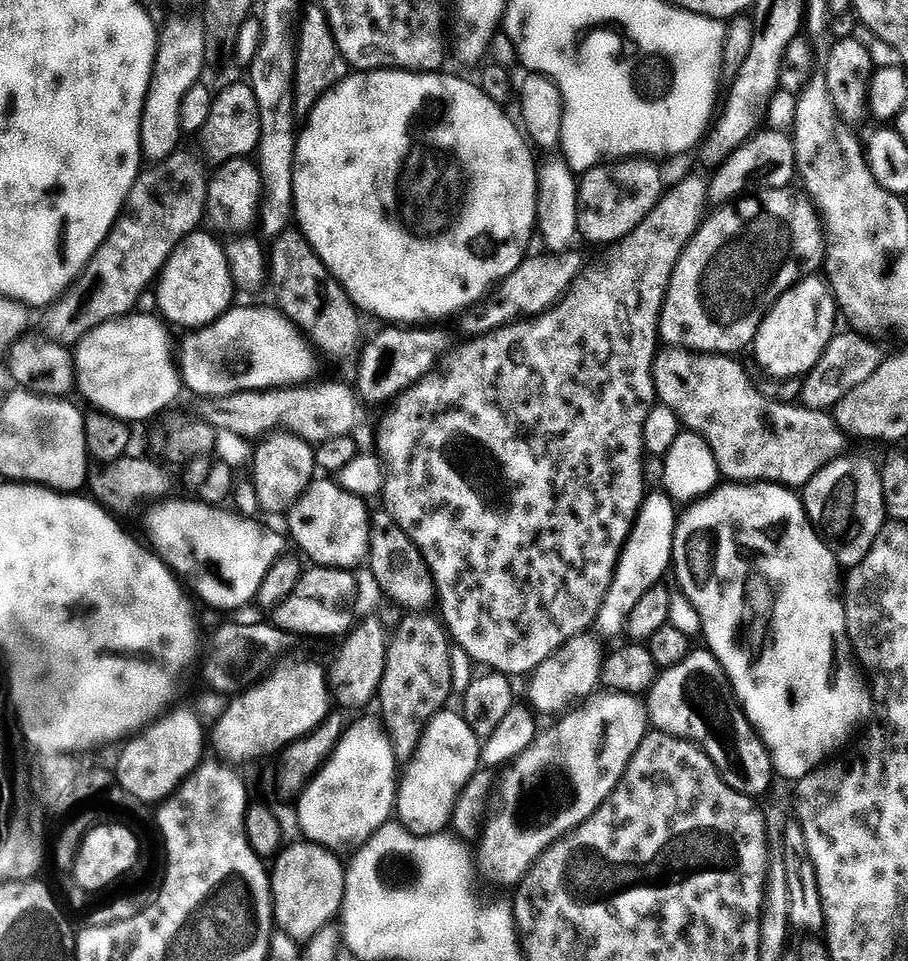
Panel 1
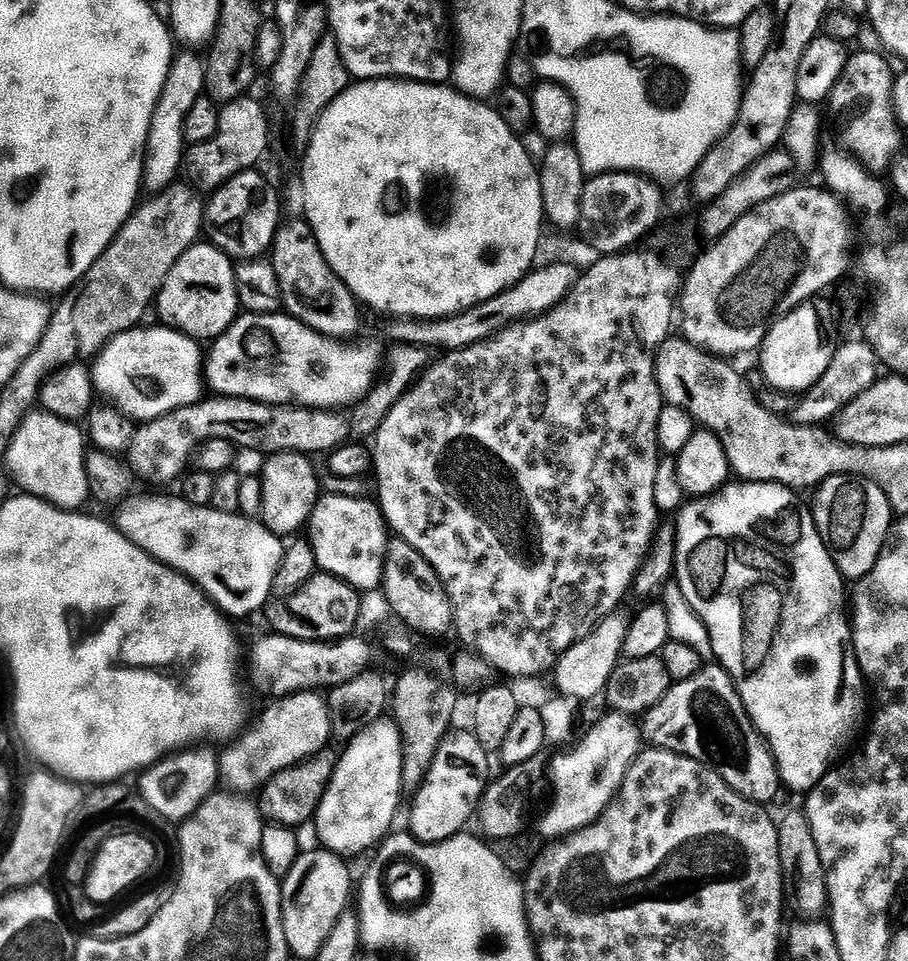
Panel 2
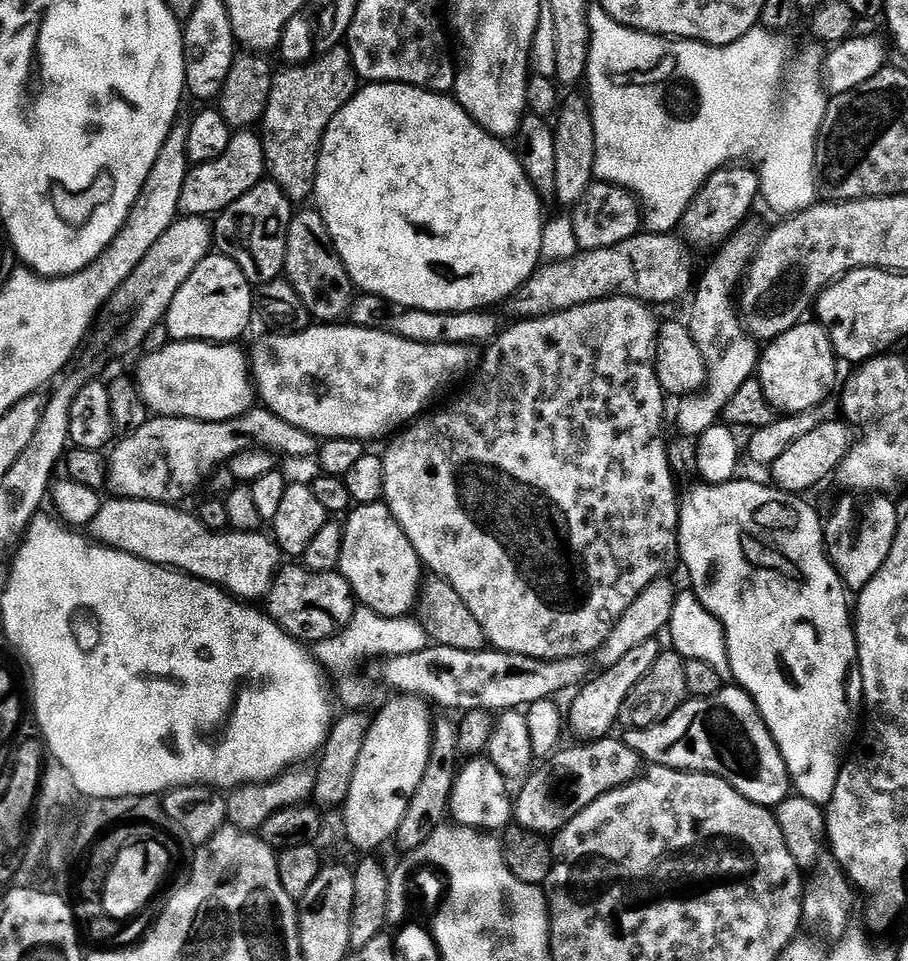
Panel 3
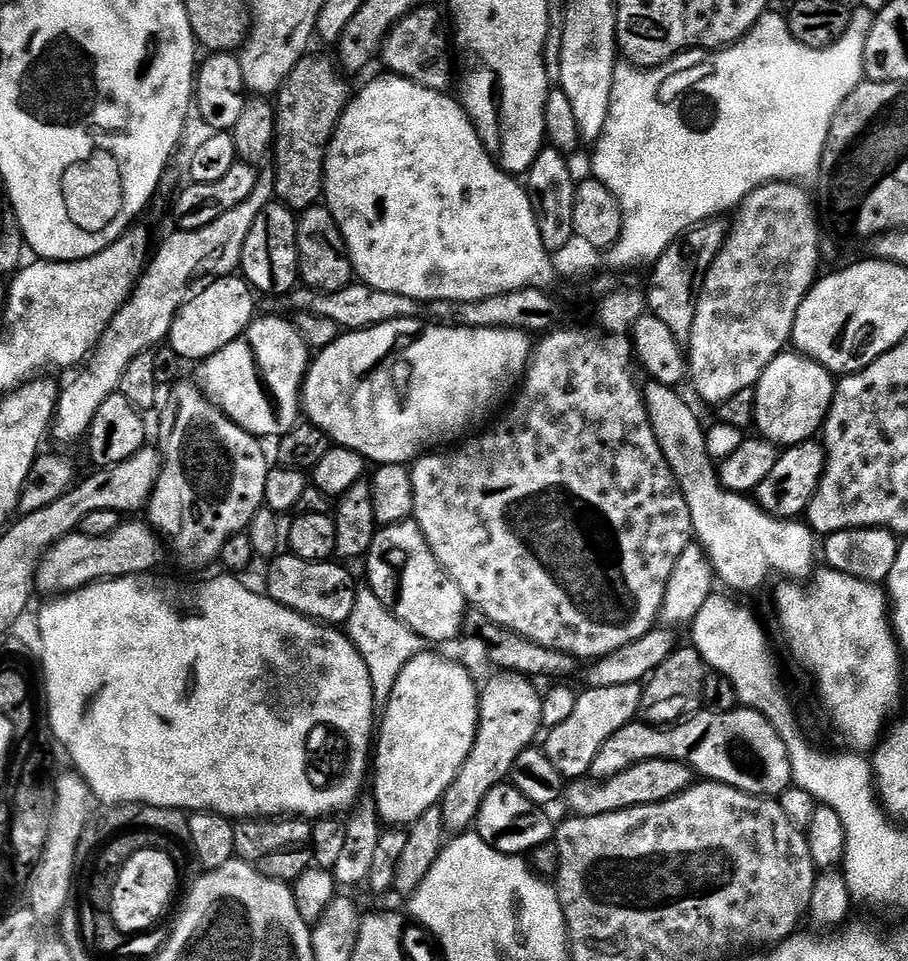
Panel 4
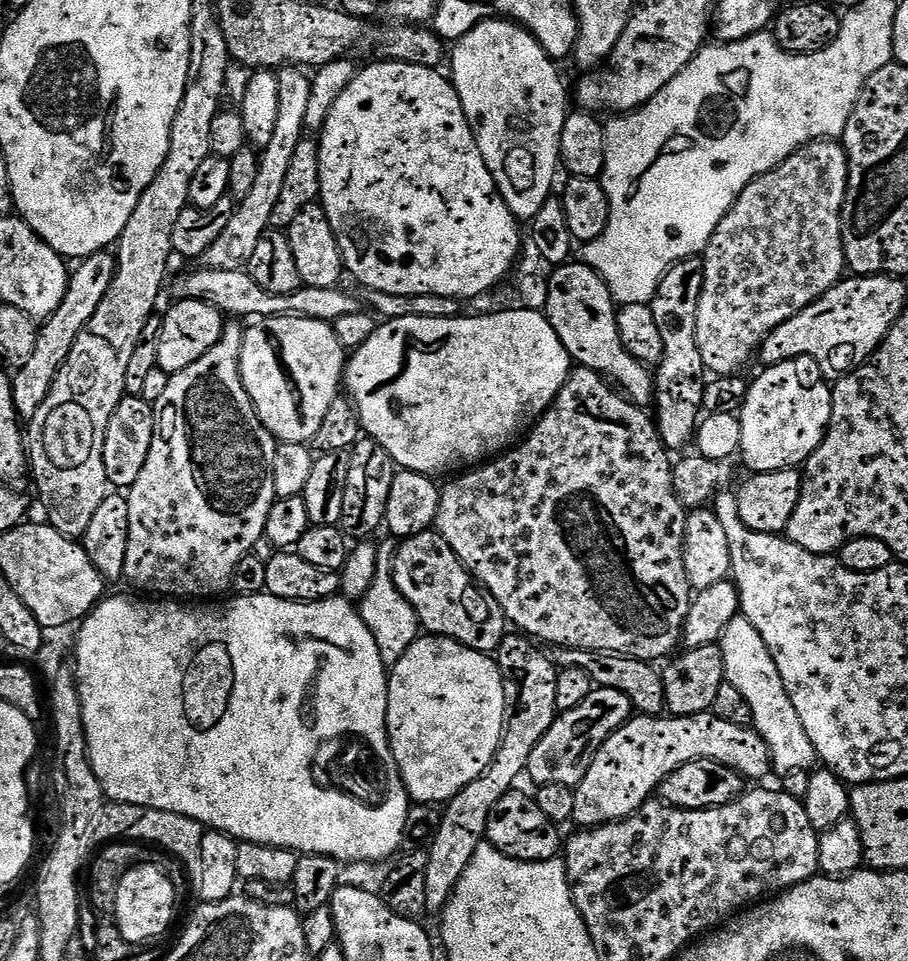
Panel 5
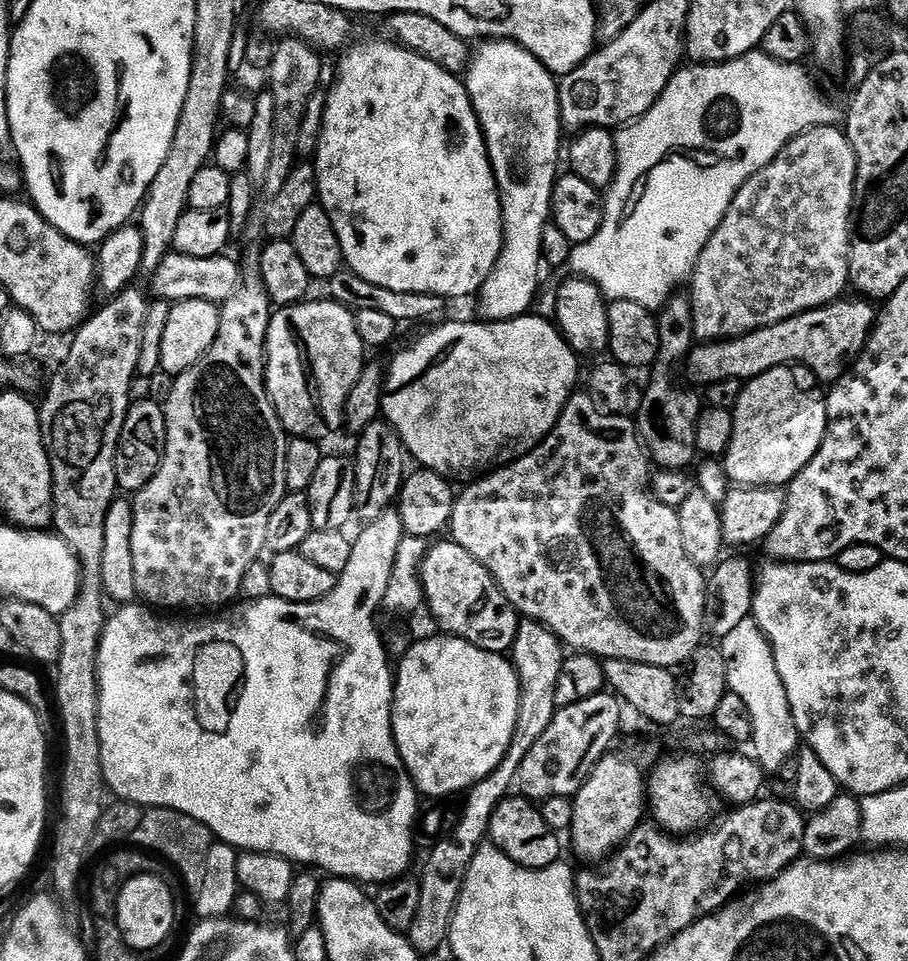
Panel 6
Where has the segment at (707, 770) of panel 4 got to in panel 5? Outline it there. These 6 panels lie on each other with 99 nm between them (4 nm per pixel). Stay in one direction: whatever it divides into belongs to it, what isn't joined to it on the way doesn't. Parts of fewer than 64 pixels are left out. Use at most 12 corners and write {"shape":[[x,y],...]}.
{"shape":[[633,715],[576,785],[581,829],[625,820],[686,762],[772,772],[755,727]]}

